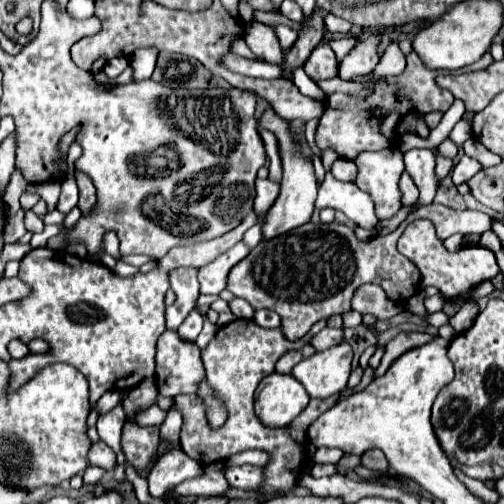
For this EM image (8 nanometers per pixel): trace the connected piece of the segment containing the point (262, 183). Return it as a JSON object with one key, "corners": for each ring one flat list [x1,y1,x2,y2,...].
{"corners":[[256,179,256,199,254,199,254,209,256,211,268,211,274,199,278,197,280,185,272,183,268,179]]}

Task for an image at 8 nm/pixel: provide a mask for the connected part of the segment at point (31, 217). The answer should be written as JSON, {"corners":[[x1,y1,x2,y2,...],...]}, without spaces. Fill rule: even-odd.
{"corners":[[26,211,26,219,24,219,24,223,26,223,26,229,28,229,30,233,42,231,42,227,44,227,42,219,40,219,40,217,38,217,34,211]]}

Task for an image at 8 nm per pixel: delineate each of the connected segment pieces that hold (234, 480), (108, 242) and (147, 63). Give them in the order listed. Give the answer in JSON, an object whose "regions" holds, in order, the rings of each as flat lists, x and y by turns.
{"regions":[[[240,465,240,467,228,467,226,479,230,487,236,489,260,489,264,483,264,469,256,465]],[[108,231,108,233,104,235,102,245,104,245,106,253,108,253,108,255,112,255,114,259,120,255,120,251,118,251,118,237,116,237,116,233,114,233,114,231]],[[148,47,148,49,138,49,130,55,130,67,132,67,132,77,138,81,142,79,148,79,154,71,154,65,156,65,156,55,158,51]]]}

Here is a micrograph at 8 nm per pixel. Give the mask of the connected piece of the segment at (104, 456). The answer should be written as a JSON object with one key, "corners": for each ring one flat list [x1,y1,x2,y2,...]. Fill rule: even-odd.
{"corners":[[98,441,92,445,90,453,88,453,88,461,90,465,96,465,96,467,102,467,106,471,112,471,118,461,116,461,116,453,112,447,108,447,104,441]]}

